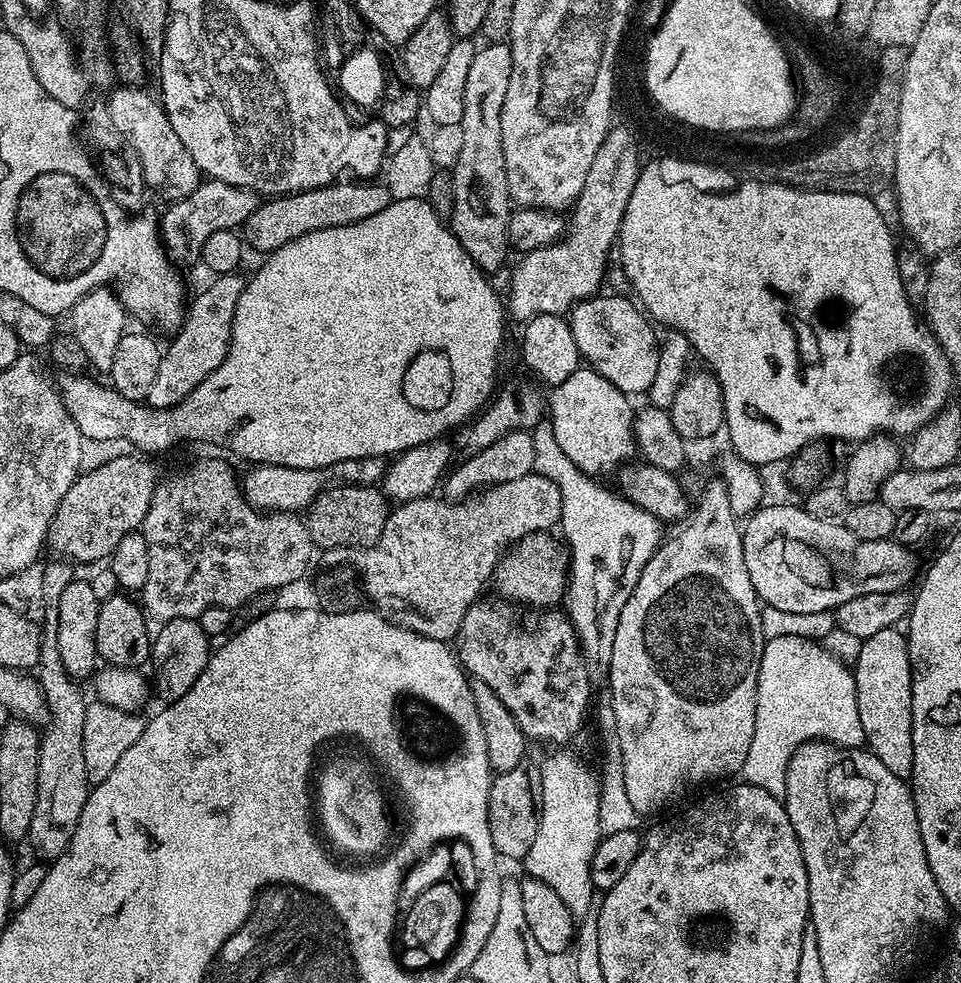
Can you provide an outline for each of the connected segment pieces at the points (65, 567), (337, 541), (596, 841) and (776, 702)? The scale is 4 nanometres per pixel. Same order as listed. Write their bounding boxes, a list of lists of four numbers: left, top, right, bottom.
[[26,558,90,862],[304,484,390,550],[522,750,600,918],[739,637,865,797]]

